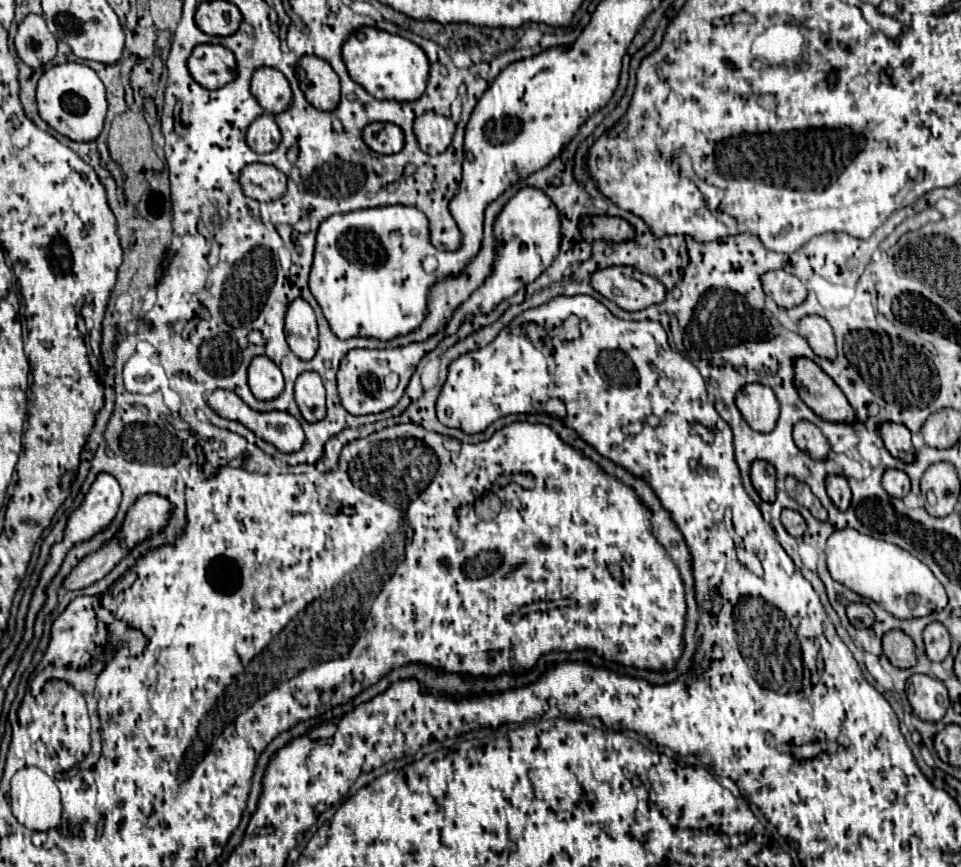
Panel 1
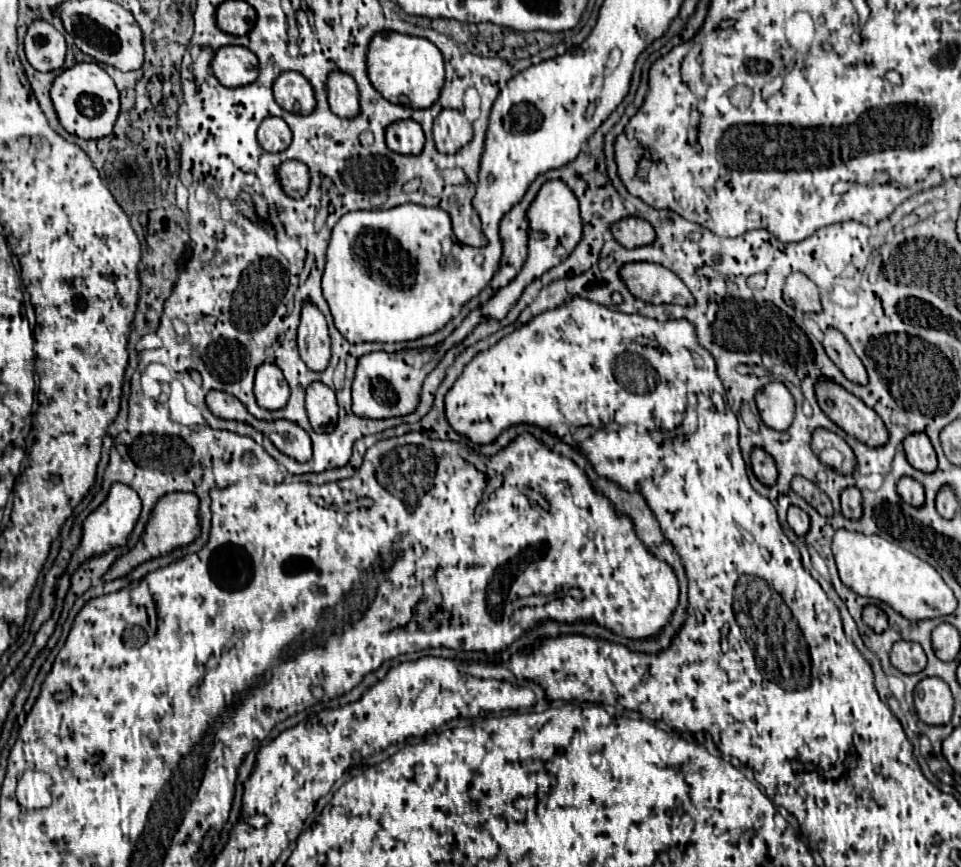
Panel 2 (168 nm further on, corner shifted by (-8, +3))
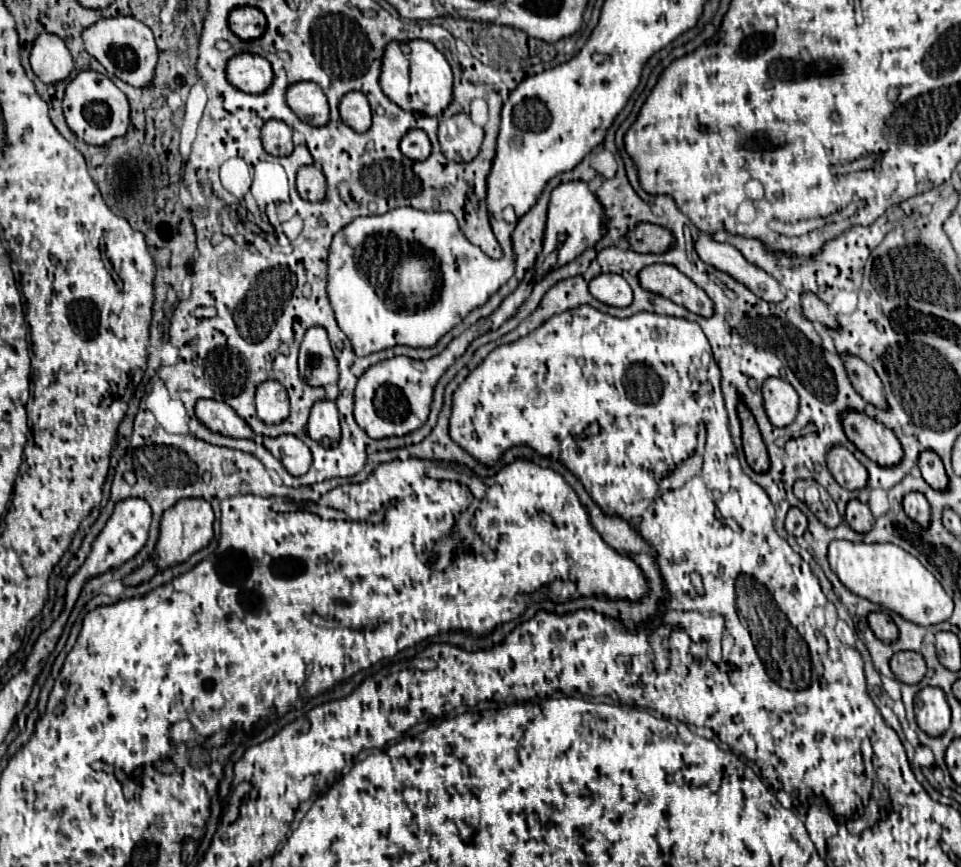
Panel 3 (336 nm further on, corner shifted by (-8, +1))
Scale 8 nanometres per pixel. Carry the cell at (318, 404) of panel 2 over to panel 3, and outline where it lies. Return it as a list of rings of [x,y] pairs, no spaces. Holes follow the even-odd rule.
[[[322,399],[312,405],[308,419],[308,435],[324,447],[334,447],[340,441],[340,421],[336,403]]]

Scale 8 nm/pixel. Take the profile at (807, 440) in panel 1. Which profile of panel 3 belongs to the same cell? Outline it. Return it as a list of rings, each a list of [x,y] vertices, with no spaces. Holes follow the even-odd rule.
[[[832,447],[826,457],[830,473],[836,481],[846,489],[862,489],[868,481],[868,471],[864,465],[846,449],[846,447]]]

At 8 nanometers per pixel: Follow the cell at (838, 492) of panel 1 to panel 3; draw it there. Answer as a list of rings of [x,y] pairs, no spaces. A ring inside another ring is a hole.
[[[852,499],[852,501],[848,503],[848,507],[846,507],[846,521],[848,521],[848,525],[850,525],[854,531],[858,531],[858,533],[870,531],[872,519],[874,519],[874,517],[872,517],[872,513],[870,513],[870,509],[868,509],[866,503],[862,503],[862,501],[858,501],[858,499]]]

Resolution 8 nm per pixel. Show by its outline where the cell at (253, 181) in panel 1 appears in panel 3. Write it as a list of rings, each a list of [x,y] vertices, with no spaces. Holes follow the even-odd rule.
[[[304,165],[296,175],[296,189],[306,201],[320,201],[326,195],[324,173],[316,165]]]

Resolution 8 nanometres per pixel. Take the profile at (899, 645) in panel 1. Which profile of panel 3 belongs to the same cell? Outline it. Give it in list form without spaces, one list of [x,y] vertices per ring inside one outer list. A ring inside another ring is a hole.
[[[898,651],[890,659],[890,669],[902,683],[920,683],[926,673],[926,661],[916,651]]]

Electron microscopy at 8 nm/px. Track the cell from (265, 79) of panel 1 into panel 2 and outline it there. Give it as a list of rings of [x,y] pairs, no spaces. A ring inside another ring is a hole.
[[[286,71],[276,79],[274,97],[282,109],[298,115],[310,115],[316,107],[314,87],[296,71]]]

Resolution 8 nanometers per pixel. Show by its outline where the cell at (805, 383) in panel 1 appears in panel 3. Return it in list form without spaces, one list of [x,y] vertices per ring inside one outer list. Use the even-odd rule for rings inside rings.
[[[846,411],[842,415],[846,437],[872,461],[882,467],[892,467],[902,459],[902,447],[896,435],[880,421],[860,411]]]

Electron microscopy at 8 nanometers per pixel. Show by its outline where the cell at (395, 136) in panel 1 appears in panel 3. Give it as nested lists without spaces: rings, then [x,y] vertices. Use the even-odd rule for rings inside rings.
[[[410,129],[402,139],[400,139],[400,151],[414,161],[424,161],[430,155],[430,139],[424,131],[420,129]]]

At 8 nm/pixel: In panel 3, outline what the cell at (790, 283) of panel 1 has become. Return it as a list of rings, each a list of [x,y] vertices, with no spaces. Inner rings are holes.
[[[806,291],[802,293],[802,311],[804,311],[804,317],[810,319],[810,321],[820,321],[824,323],[826,327],[838,327],[834,315],[830,313],[828,305],[824,301],[820,301],[814,293]]]

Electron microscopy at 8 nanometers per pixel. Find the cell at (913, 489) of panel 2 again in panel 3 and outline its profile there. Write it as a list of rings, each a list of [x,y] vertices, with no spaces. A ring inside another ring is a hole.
[[[910,491],[904,495],[904,511],[908,513],[908,517],[912,517],[922,527],[926,527],[930,523],[928,499],[918,491]]]

